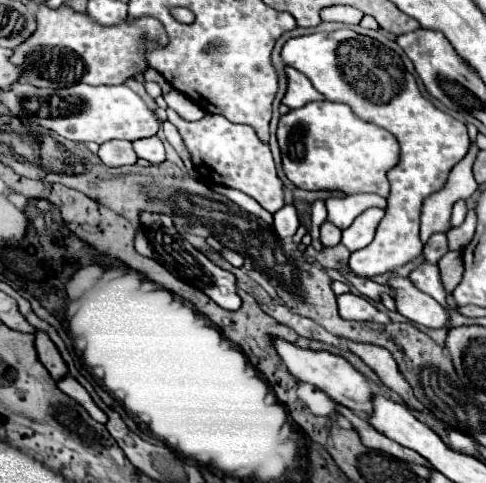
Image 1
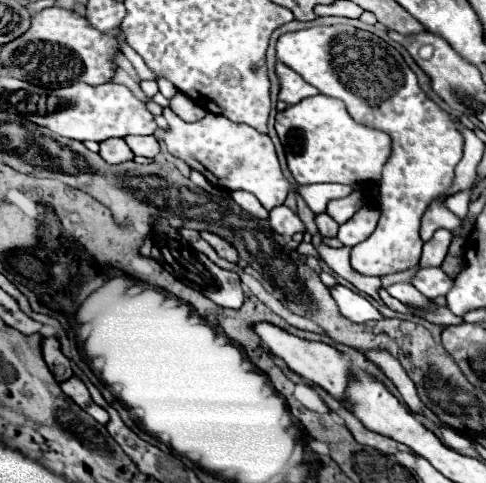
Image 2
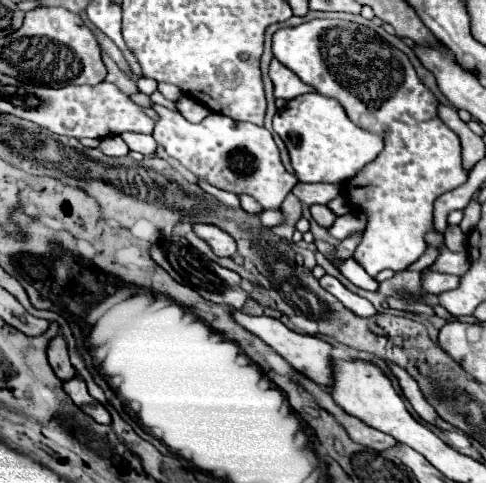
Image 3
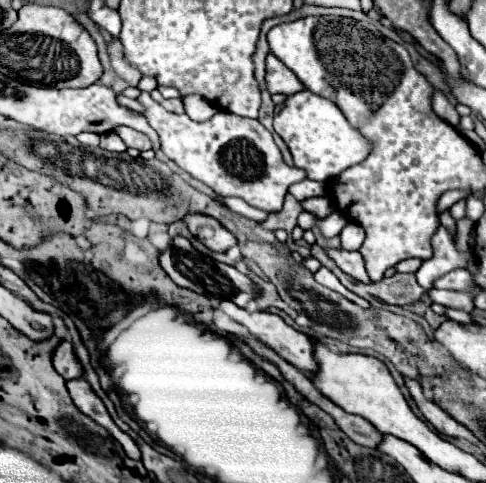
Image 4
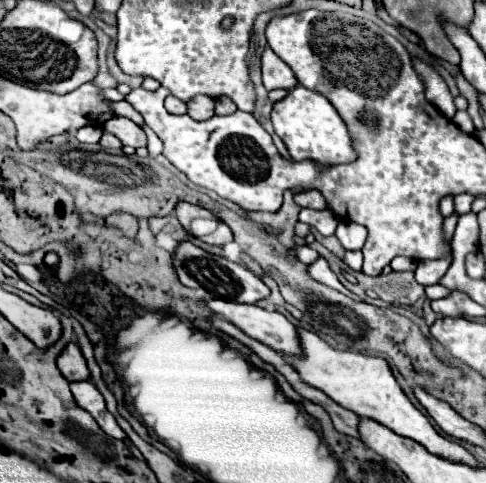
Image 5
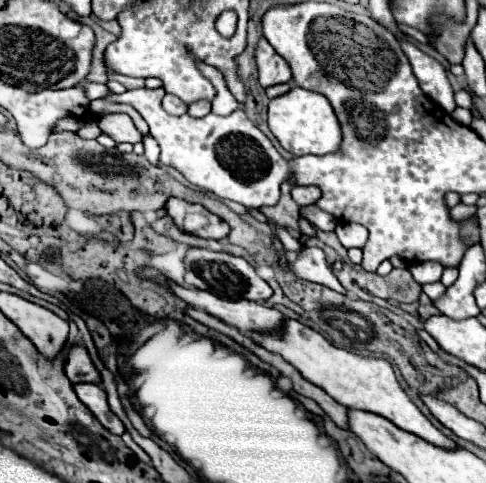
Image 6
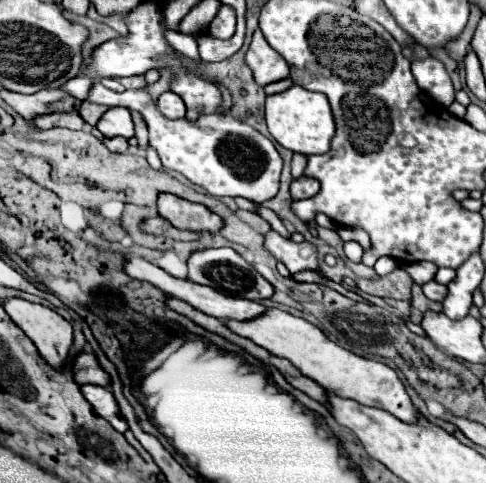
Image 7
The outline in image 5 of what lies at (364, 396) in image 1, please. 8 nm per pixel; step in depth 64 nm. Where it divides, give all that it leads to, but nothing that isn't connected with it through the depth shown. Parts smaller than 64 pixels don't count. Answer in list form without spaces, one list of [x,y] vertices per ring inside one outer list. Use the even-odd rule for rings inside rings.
[[[204,300],[204,306],[214,314],[224,316],[234,326],[238,326],[250,338],[274,348],[284,354],[298,354],[298,334],[296,328],[280,314],[272,310],[264,310],[256,304],[236,304],[228,300]]]

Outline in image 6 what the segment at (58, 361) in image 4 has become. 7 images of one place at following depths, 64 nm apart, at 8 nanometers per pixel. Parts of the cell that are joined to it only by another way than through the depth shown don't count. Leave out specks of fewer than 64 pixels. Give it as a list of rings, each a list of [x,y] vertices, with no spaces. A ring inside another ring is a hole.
[[[72,346],[70,348],[64,370],[66,370],[68,378],[72,380],[72,384],[78,384],[78,382],[100,384],[102,382],[100,372],[96,370],[96,366],[94,366],[94,362],[92,362],[92,358],[84,346]]]

